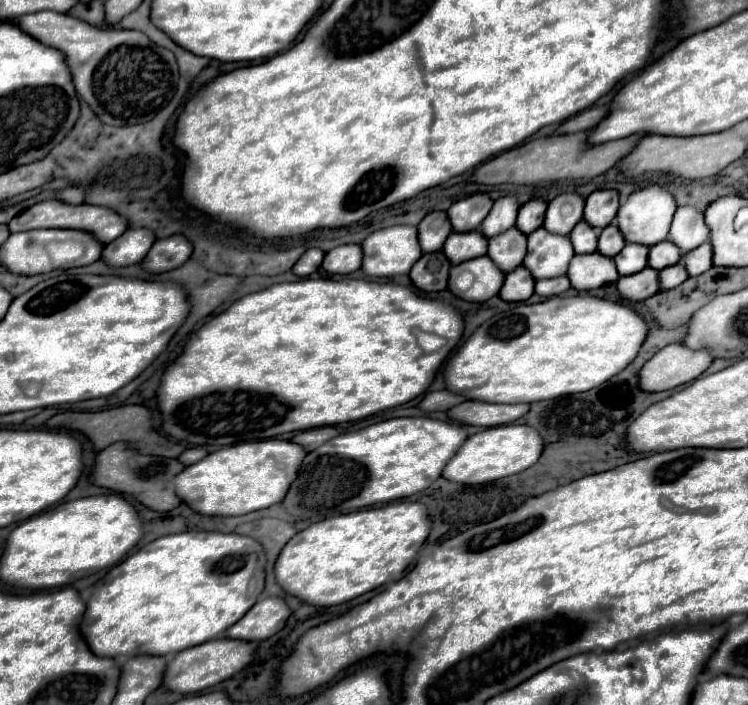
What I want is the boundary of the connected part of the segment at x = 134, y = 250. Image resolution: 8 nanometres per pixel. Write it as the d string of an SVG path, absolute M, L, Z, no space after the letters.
M128 229L122 237L114 239L110 245L104 247L102 259L114 267L126 267L138 263L146 257L154 241L156 235L152 229Z

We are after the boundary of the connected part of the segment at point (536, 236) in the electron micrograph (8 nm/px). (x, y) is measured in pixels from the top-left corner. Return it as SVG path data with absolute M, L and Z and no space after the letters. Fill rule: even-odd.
M544 227L528 235L528 257L524 257L524 265L532 271L534 279L566 273L572 257L574 247L570 245L570 237L550 233Z

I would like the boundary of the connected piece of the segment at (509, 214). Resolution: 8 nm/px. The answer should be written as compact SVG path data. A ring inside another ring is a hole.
M500 197L492 211L488 213L486 221L482 221L482 233L486 233L486 237L494 237L510 227L516 225L516 217L518 217L518 209L520 209L520 203L516 197Z

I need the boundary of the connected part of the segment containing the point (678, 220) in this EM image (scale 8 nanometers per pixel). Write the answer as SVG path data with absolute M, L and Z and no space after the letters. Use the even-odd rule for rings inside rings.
M684 205L676 211L668 239L674 241L682 253L688 253L710 239L710 229L704 221L704 213L692 205Z

